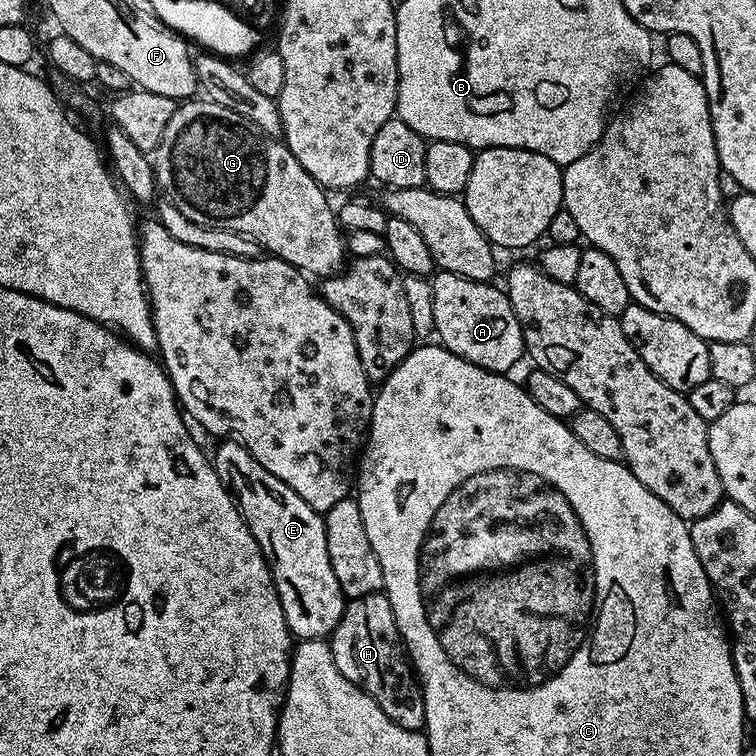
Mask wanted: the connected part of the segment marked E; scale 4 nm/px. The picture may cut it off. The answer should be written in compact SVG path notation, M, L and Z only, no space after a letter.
M224 438L219 441L214 455L218 478L232 493L250 534L258 542L262 554L266 558L268 568L272 572L272 581L278 590L278 598L282 602L282 614L286 614L286 626L297 641L323 640L331 637L332 631L344 613L346 598L338 586L338 578L334 578L334 566L330 566L330 550L326 550L326 526L321 513L315 512L282 478L274 478L262 462L258 462L246 450L246 446L238 440Z

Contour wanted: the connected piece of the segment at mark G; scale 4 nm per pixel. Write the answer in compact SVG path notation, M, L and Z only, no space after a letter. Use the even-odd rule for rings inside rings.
M189 98L183 101L174 110L174 118L170 118L170 122L167 123L166 130L163 131L158 146L150 153L150 159L152 169L156 175L156 187L159 195L163 199L169 200L185 218L190 218L190 222L194 222L198 226L210 226L218 230L230 230L234 234L249 236L251 240L260 245L265 253L274 255L279 260L285 260L288 264L293 264L295 268L300 269L301 272L312 278L317 278L316 276L320 276L319 278L335 276L337 272L345 267L346 240L342 235L337 213L334 208L328 205L329 193L321 188L320 183L300 165L298 158L294 158L294 154L287 144L279 139L272 139L264 132L260 132L250 121L241 114L235 113L234 110L227 109L226 106L219 105L218 102L207 98Z

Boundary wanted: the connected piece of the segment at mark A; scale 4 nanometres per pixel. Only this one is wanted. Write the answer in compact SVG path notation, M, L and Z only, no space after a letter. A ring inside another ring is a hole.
M437 271L431 277L434 308L435 335L443 347L450 349L458 358L470 362L479 368L485 368L487 372L511 373L511 368L519 362L520 356L525 355L524 335L522 326L514 314L514 310L508 301L507 291L495 288L495 283L483 280L471 280L462 278L458 274Z

